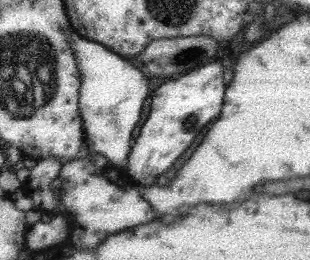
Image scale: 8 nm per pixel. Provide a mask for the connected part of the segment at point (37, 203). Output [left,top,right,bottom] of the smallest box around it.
[22,157,61,212]

